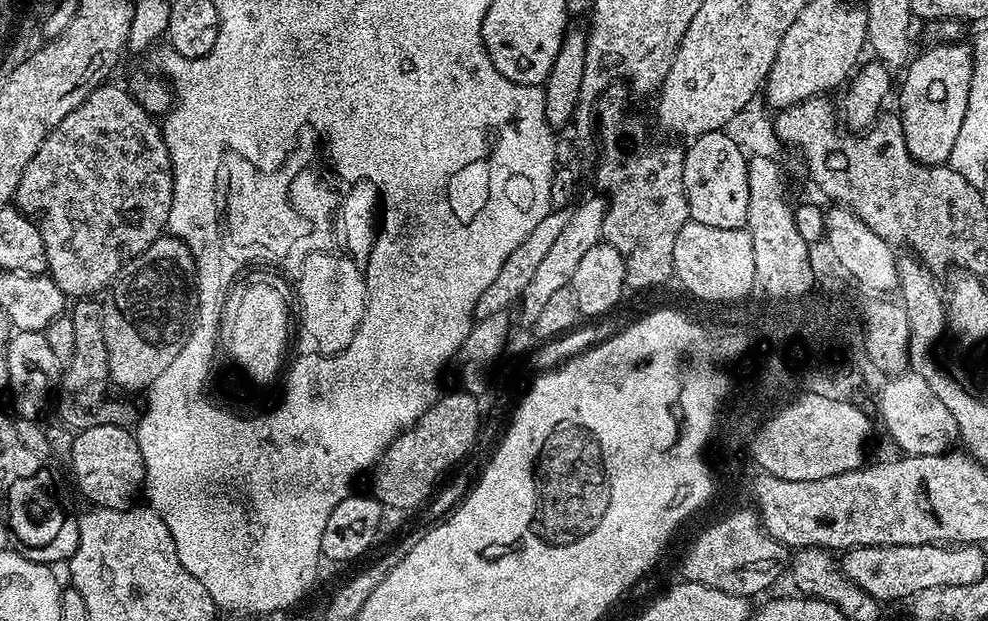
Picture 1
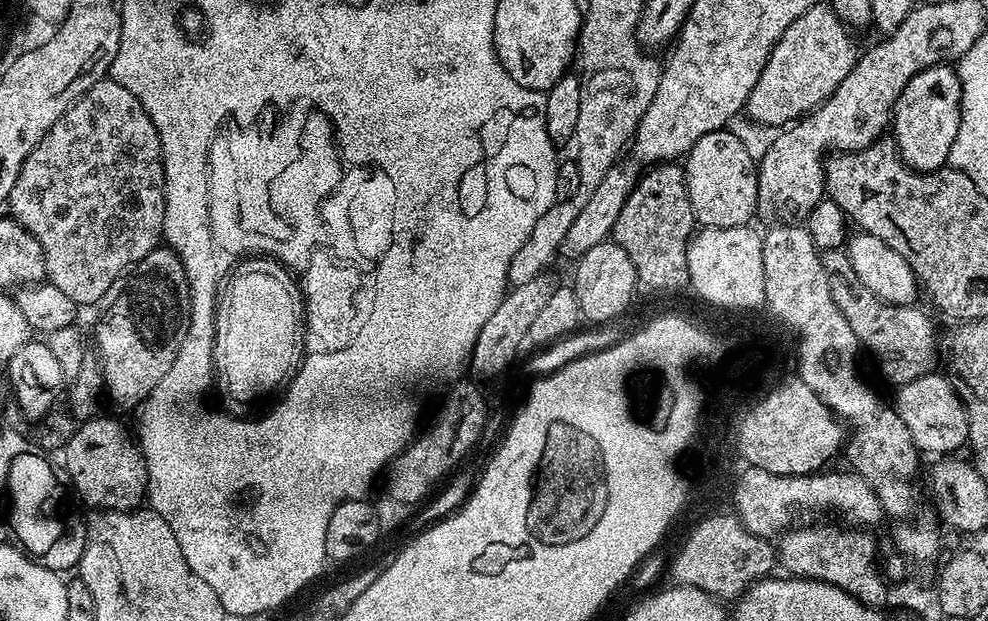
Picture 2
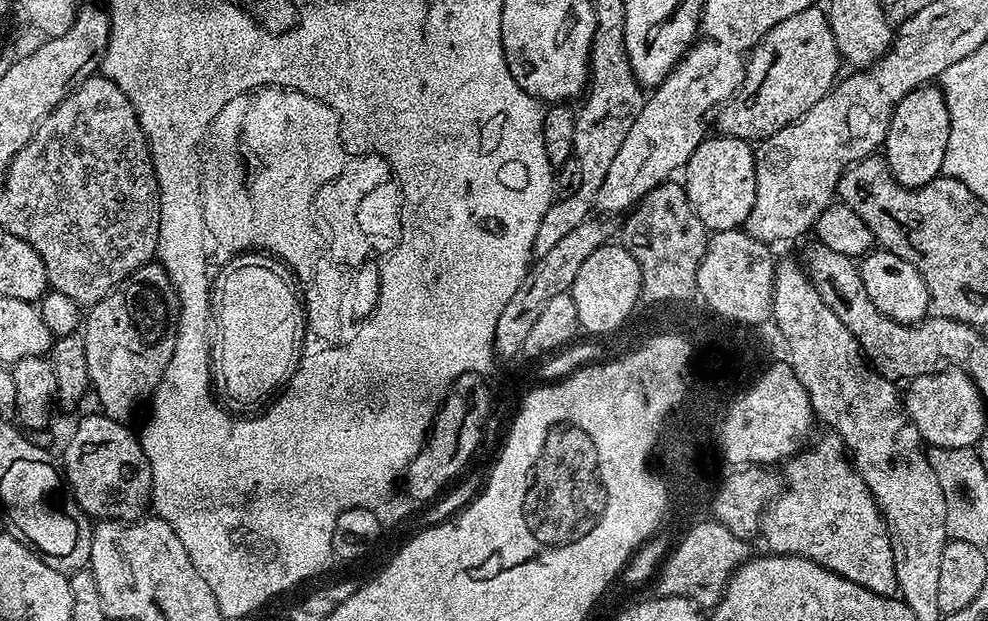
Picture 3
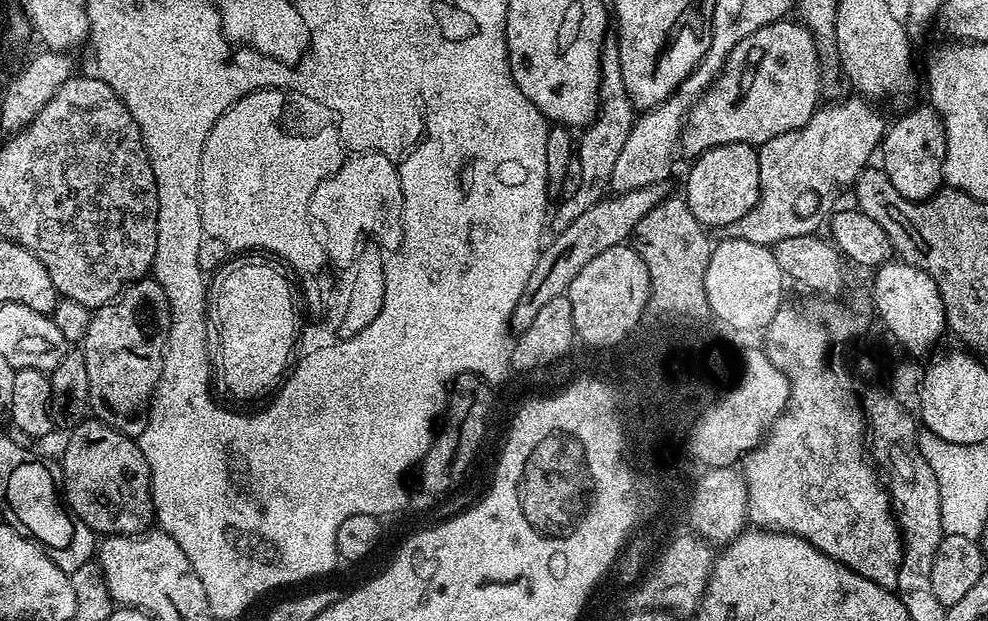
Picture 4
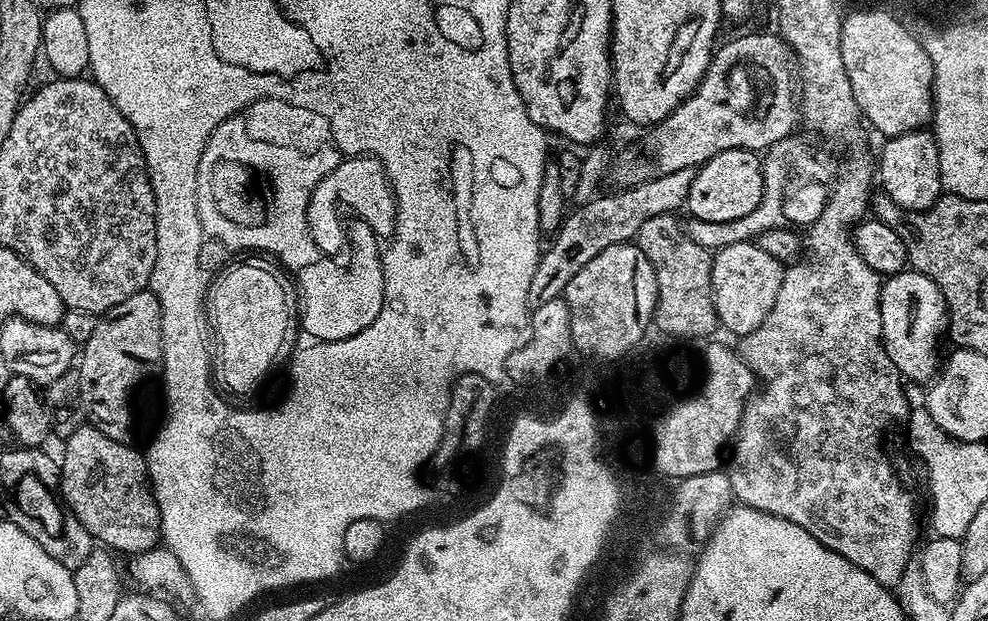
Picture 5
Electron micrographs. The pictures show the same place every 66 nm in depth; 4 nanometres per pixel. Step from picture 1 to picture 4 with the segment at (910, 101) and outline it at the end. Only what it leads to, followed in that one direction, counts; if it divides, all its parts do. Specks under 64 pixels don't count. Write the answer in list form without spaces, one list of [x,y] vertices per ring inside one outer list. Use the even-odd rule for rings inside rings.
[[[931,106],[912,108],[905,116],[887,125],[879,151],[884,152],[882,171],[888,175],[894,190],[907,200],[929,200],[944,184],[946,162],[946,134],[944,123]]]

